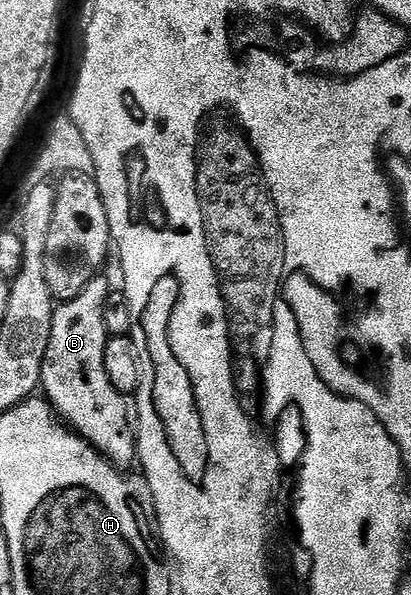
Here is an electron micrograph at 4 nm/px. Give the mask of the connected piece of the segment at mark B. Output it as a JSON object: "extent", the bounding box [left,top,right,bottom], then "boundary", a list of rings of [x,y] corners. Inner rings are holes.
{"extent":[40,274,137,469],"boundary":[[[104,274],[96,275],[71,301],[61,303],[53,312],[51,341],[42,363],[40,390],[54,412],[76,435],[95,448],[115,467],[129,469],[137,459],[137,436],[131,426],[131,411],[125,408],[126,396],[111,385],[107,377],[105,350],[110,341],[103,325],[103,309],[109,304],[111,288]]]}

